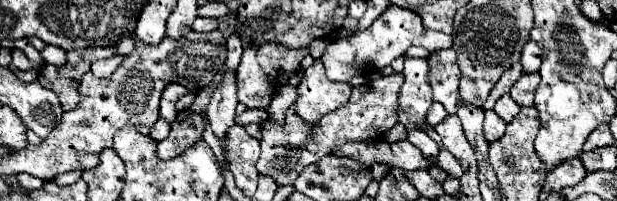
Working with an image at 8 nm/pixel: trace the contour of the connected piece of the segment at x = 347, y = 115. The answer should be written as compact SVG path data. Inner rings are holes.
M394 73L390 77L382 77L382 81L370 81L352 89L348 103L334 113L326 115L318 129L306 129L302 121L298 121L294 109L290 107L286 113L286 123L278 125L274 121L262 123L262 153L258 159L258 171L274 177L278 185L290 185L314 161L330 153L334 145L344 145L346 141L368 141L374 137L382 137L390 127L396 125L396 107L398 107L398 91L402 85L402 75Z

